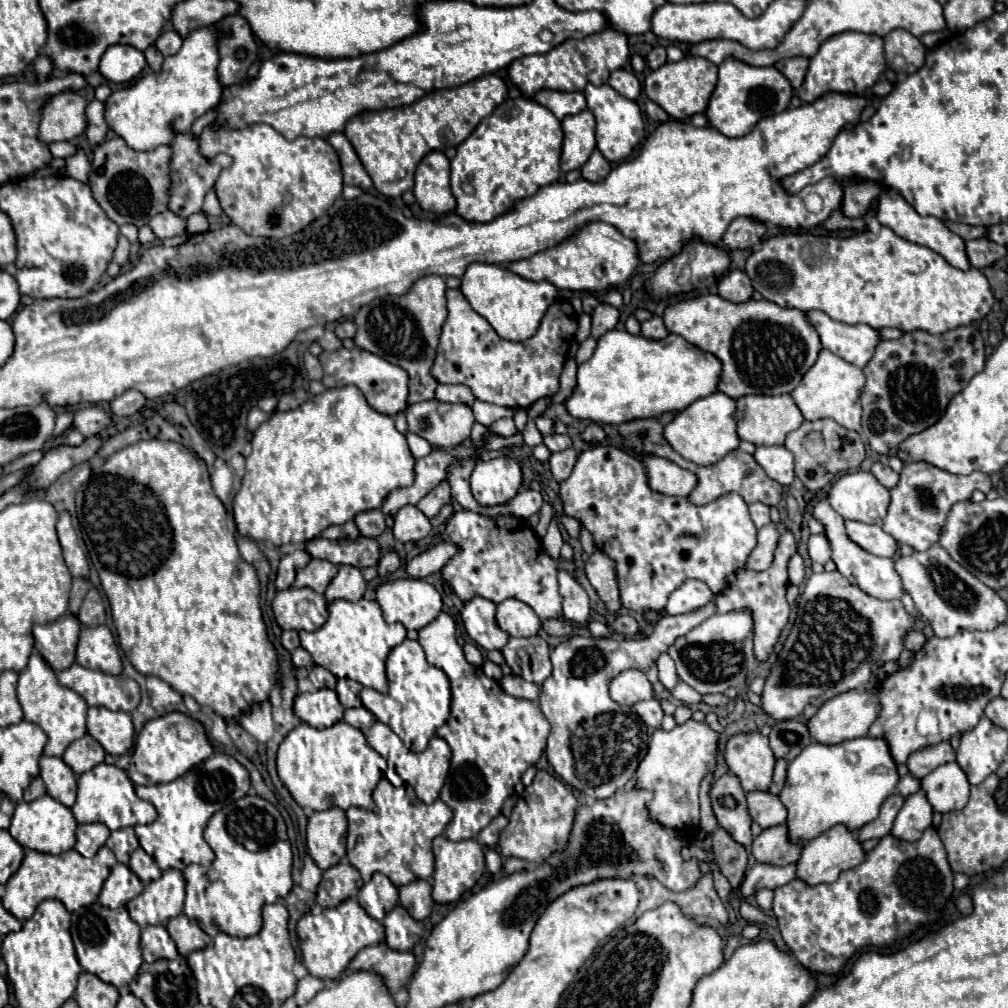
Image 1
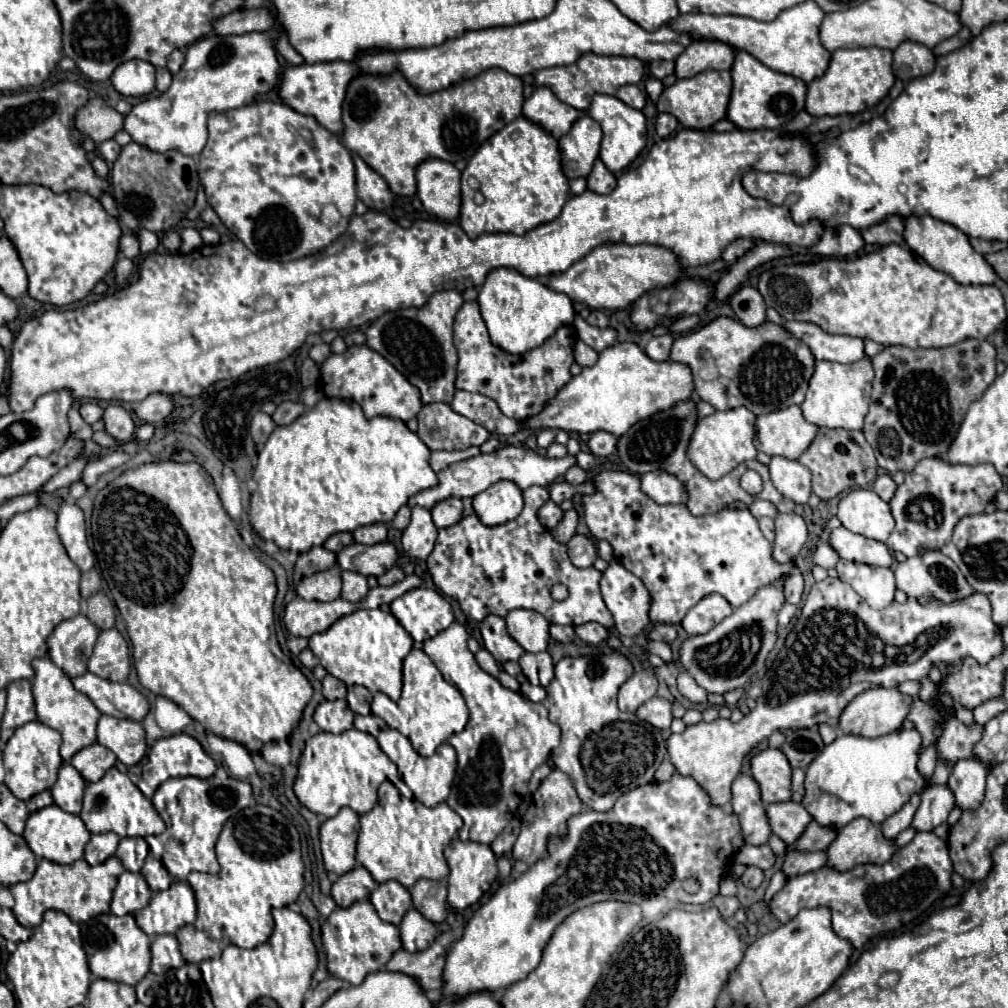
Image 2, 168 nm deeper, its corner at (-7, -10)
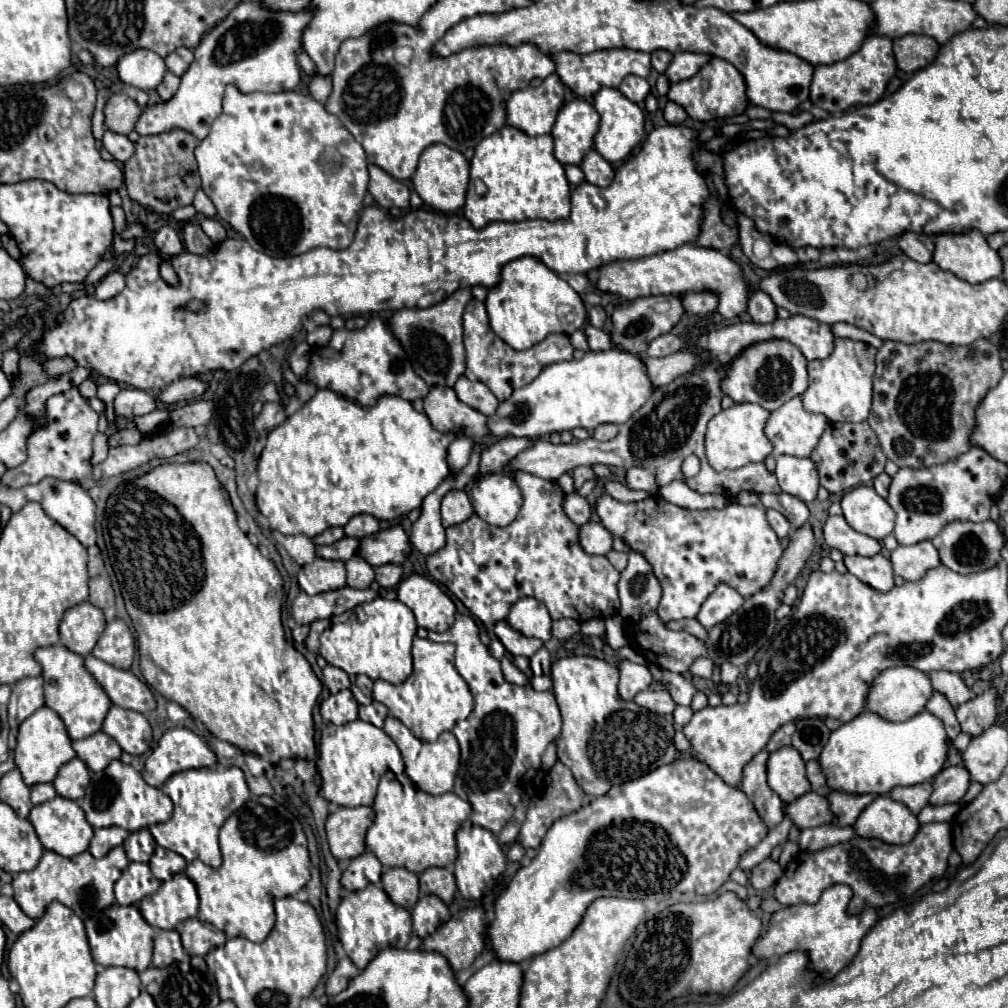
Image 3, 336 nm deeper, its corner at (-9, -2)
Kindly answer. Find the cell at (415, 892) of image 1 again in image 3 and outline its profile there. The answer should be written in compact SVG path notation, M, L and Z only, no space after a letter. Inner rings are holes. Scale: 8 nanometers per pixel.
M431 867L423 871L419 875L419 887L421 887L421 895L435 895L447 905L451 905L453 895L457 891L453 871L441 867Z

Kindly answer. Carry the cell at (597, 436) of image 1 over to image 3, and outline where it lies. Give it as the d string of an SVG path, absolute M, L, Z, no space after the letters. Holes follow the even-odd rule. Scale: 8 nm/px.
M605 423L605 425L599 425L595 431L593 431L593 437L597 441L609 441L617 435L617 425L611 425L611 423Z

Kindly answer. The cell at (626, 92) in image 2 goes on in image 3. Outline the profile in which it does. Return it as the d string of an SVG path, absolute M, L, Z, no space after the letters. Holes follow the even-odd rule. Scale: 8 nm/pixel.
M627 75L621 85L619 85L619 91L631 99L633 103L641 103L645 101L647 93L649 93L649 83L643 79L643 77L637 77L637 75Z

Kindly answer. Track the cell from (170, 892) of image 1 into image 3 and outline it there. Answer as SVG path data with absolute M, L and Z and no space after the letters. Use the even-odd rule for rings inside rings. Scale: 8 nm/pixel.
M185 873L173 875L149 899L139 903L143 919L155 929L173 929L177 923L197 917L197 909L197 889Z

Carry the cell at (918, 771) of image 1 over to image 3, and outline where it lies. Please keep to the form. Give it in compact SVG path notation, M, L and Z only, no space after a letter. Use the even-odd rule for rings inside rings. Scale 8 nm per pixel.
M993 689L985 691L983 695L959 705L955 715L963 733L971 737L983 735L983 731L989 729L997 719L997 693Z

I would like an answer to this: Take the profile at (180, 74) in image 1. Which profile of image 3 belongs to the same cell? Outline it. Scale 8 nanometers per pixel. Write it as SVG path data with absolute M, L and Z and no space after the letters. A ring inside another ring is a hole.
M239 3L221 23L203 35L195 47L195 59L181 77L177 93L169 101L159 101L143 109L135 131L139 135L159 135L175 129L205 139L213 121L221 115L225 85L237 85L241 93L279 93L291 91L299 83L297 51L301 51L301 33L311 13L275 13L255 3Z

